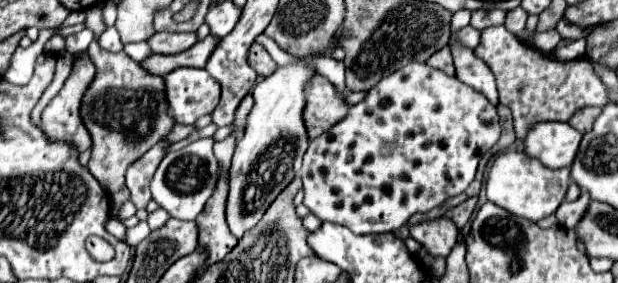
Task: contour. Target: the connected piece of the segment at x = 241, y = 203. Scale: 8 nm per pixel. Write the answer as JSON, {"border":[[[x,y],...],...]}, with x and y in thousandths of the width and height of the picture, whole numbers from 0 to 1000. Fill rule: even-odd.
{"border":[[[547,110],[521,187],[498,187],[479,201],[476,223],[450,237],[437,272],[414,293],[408,343],[411,378],[401,399],[398,456],[382,505],[382,534],[372,583],[372,682],[366,710],[366,781],[372,816],[388,845],[401,809],[408,809],[447,703],[447,689],[482,618],[489,583],[489,548],[498,519],[498,463],[492,442],[492,307],[515,265],[505,216],[515,201],[537,201],[553,110]]]}

